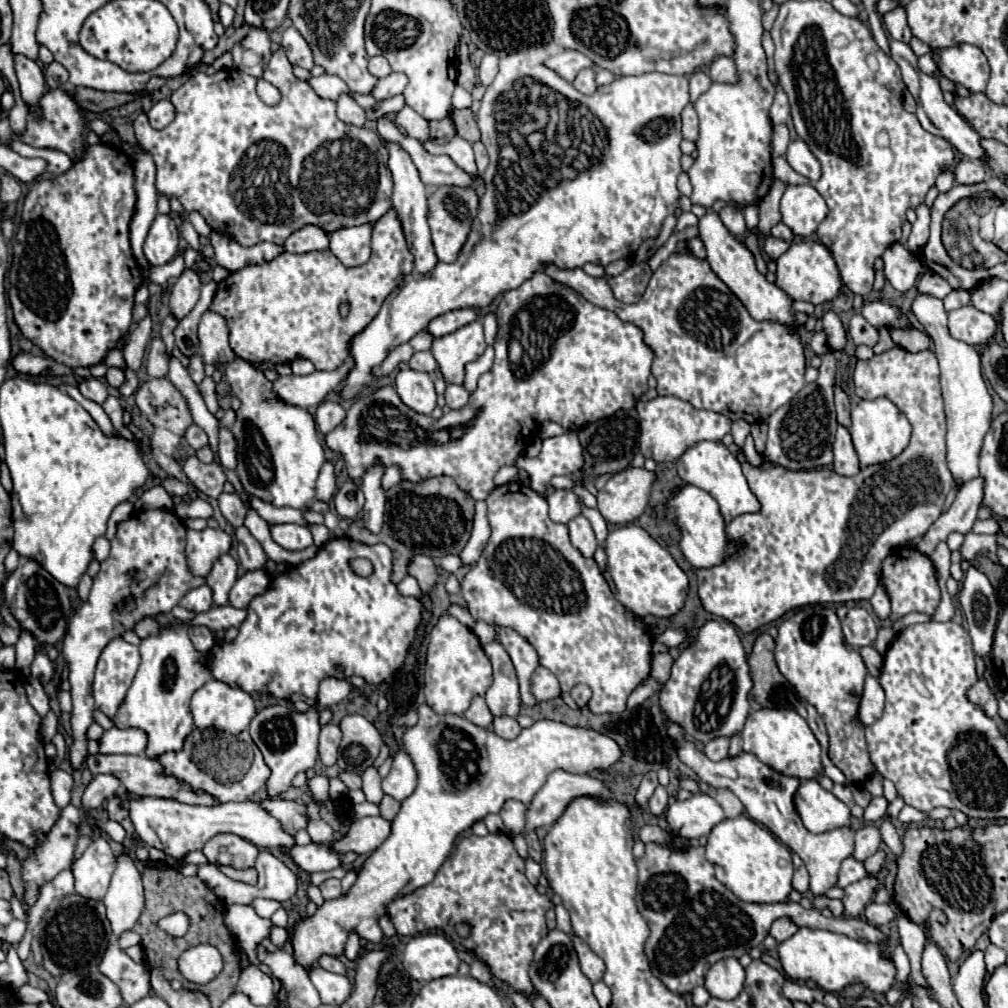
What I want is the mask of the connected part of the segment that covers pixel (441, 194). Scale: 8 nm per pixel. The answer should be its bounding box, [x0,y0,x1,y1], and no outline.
[428,185,478,263]

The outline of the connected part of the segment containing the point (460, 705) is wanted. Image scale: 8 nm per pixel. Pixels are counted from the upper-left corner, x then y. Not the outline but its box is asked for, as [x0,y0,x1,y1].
[424,615,492,715]

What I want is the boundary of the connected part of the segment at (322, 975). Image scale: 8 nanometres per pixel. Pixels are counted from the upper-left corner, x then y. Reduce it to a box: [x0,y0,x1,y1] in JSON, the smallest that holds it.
[308,967,352,1003]

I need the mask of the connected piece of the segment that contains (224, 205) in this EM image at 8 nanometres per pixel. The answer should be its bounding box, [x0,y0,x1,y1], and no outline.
[134,49,392,247]

